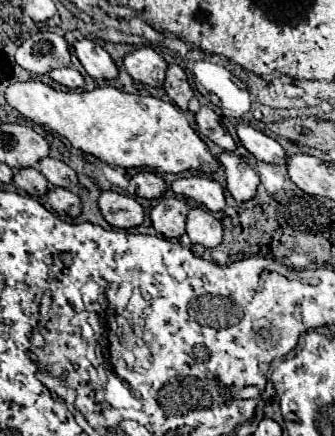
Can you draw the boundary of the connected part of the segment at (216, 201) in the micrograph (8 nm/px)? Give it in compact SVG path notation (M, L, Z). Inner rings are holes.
M206 176L178 178L172 184L172 190L174 190L174 194L180 194L184 198L190 198L190 200L206 206L210 212L220 212L226 206L224 188Z

